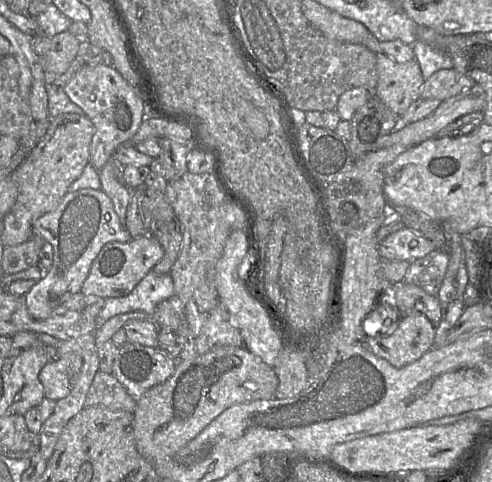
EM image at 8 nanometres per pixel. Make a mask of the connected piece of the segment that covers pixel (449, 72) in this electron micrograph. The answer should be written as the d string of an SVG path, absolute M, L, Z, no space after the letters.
M454 68L441 69L424 81L420 91L420 98L444 101L475 84L476 81L459 73Z

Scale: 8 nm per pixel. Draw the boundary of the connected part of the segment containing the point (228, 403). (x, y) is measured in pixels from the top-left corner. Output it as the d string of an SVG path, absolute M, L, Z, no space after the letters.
M222 346L192 360L177 361L173 374L163 383L146 391L136 403L134 439L139 454L152 463L166 462L200 434L226 409L261 399L277 399L278 377L274 368L264 363L246 347Z

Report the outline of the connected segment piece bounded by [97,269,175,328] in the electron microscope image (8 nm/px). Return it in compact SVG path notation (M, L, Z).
M152 269L127 296L105 299L97 318L97 328L112 317L128 312L142 311L152 317L156 306L174 295L171 275L157 274Z

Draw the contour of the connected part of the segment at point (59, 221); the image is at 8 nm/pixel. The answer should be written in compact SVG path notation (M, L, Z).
M84 188L68 192L54 210L34 220L33 231L52 245L54 253L51 268L25 295L26 306L35 320L49 318L55 309L81 291L92 263L104 245L132 240L126 227L121 225L111 199L102 189Z

